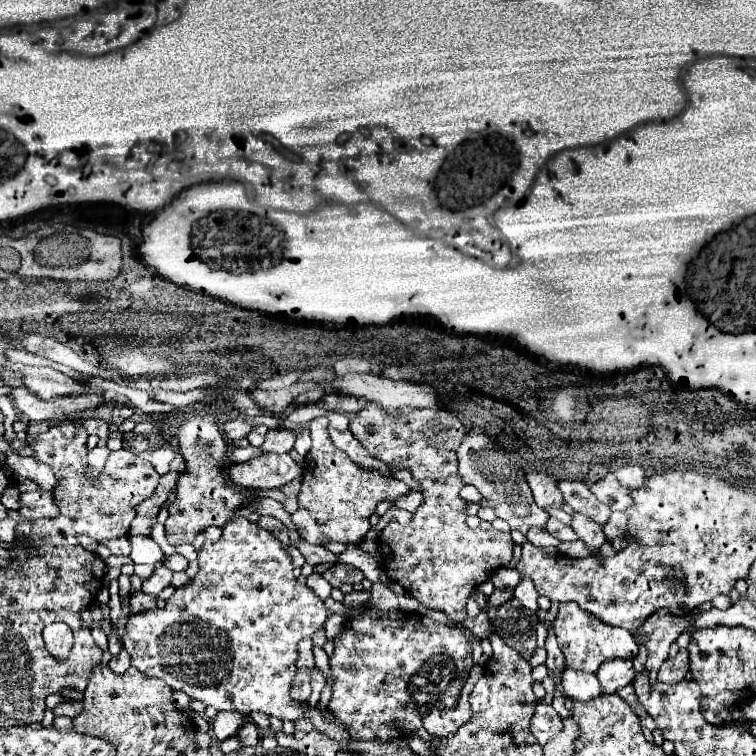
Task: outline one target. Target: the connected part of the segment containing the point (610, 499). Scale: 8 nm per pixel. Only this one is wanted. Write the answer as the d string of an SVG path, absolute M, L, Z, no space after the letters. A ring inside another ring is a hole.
M606 474L602 480L598 480L596 484L592 484L590 490L594 492L594 496L600 502L604 502L606 506L610 506L612 510L624 510L624 508L628 508L628 504L632 504L630 490L624 488L614 478L614 474Z

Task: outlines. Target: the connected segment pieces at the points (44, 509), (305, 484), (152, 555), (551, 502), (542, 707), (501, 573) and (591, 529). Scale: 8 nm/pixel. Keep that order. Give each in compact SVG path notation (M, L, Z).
M44 490L22 492L18 502L20 502L18 514L22 518L37 520L58 516L58 506L54 504L54 498L50 492L44 492Z
M320 416L310 422L312 448L306 454L306 464L302 470L302 488L298 494L298 508L304 508L312 514L316 524L322 528L322 534L330 542L350 542L360 544L370 526L370 516L376 512L380 502L394 502L400 496L406 496L410 490L406 484L370 474L358 468L342 450L338 450L328 436L328 418Z
M130 536L130 546L132 546L132 552L130 552L130 558L134 564L156 564L160 562L160 546L152 540L152 538L146 538L146 536Z
M528 472L528 484L534 492L534 500L540 508L562 508L564 498L558 488L558 480L544 472Z
M536 704L536 712L532 716L532 734L536 740L544 746L548 740L552 740L562 730L562 720L558 712L550 704Z
M498 568L490 580L498 590L506 590L506 588L516 588L522 582L522 576L514 568Z
M576 512L572 518L572 530L578 534L578 538L594 556L600 556L600 546L606 542L606 536L602 534L602 528L594 524L594 520Z

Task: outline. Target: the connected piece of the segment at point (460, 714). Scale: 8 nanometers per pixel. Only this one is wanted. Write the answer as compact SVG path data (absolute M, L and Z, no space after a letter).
M478 664L472 666L470 676L468 676L468 680L466 680L466 684L464 684L464 688L462 688L460 700L458 700L458 704L456 704L454 710L438 710L438 708L432 708L432 710L424 716L422 724L424 724L424 728L426 728L432 736L450 736L450 734L456 734L458 728L470 720L472 710L470 710L470 704L468 704L468 696L470 696L472 688L474 688L474 682L476 682L482 674L484 674L484 668L482 668L482 666L478 666Z

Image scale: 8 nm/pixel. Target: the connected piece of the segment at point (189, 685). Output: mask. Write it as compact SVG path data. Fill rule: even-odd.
M236 518L222 528L218 542L206 542L202 546L198 562L198 574L180 586L162 610L156 608L128 618L122 646L130 654L132 666L146 676L164 680L172 690L182 690L192 700L200 700L218 712L240 712L244 718L248 718L252 712L262 712L266 716L292 722L300 716L308 716L314 728L318 728L322 734L348 744L348 730L338 718L334 718L330 712L322 712L318 706L302 710L290 700L298 658L296 646L302 638L312 636L326 622L326 608L310 588L296 580L292 572L292 558L286 546L270 532L248 522L248 518Z

